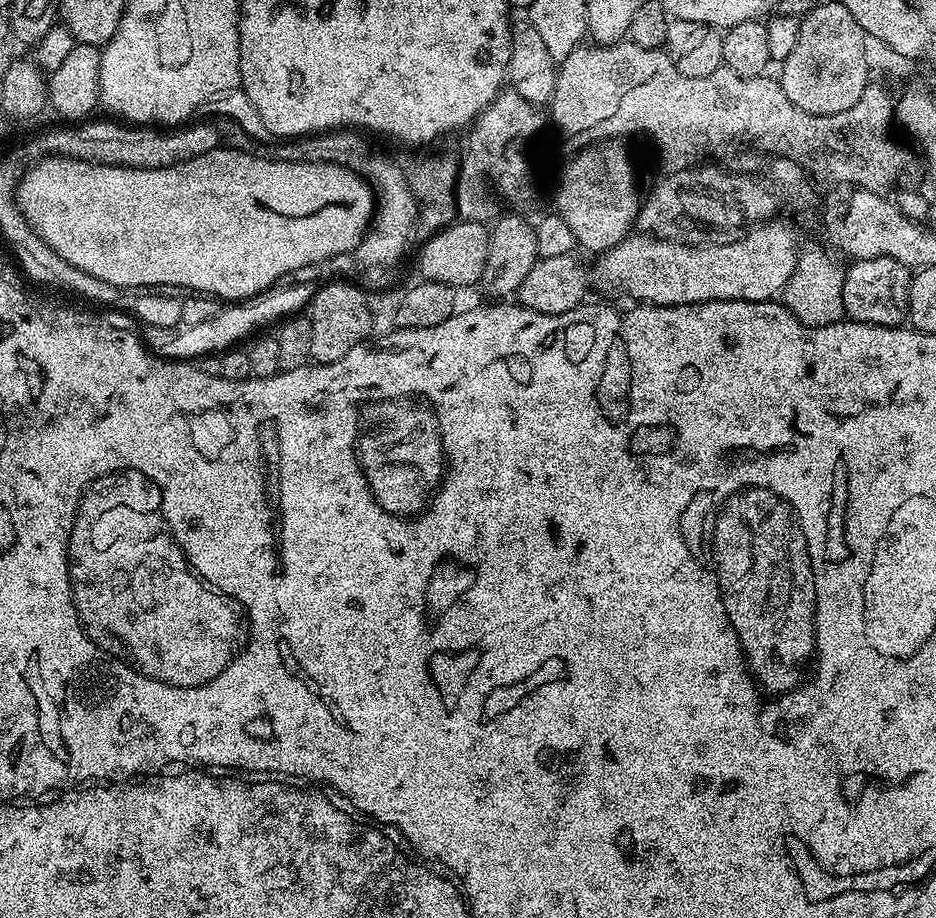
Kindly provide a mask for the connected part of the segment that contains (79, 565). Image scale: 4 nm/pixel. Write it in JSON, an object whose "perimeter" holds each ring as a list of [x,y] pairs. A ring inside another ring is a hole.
{"perimeter":[[[121,470],[111,472],[109,476],[100,476],[97,480],[92,481],[90,490],[85,491],[84,495],[80,497],[80,509],[76,511],[76,521],[72,527],[72,533],[68,535],[68,577],[72,580],[72,600],[76,604],[76,613],[80,615],[80,625],[84,627],[84,633],[108,655],[127,662],[144,676],[154,678],[163,684],[179,688],[202,686],[206,682],[218,678],[218,674],[222,674],[222,670],[226,670],[226,666],[230,666],[232,659],[248,642],[250,629],[244,605],[225,592],[218,592],[215,588],[205,584],[193,572],[192,567],[188,565],[187,558],[184,557],[184,552],[176,543],[175,535],[164,522],[159,486],[152,480],[141,478],[135,471]],[[107,492],[116,492],[116,496],[104,496]]]}

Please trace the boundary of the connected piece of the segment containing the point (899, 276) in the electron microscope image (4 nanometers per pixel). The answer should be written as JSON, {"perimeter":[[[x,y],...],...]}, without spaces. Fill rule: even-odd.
{"perimeter":[[[879,256],[869,260],[858,260],[849,263],[844,272],[844,285],[842,286],[842,302],[847,319],[857,320],[859,324],[880,324],[884,328],[894,328],[903,325],[909,319],[908,299],[913,273],[902,262],[894,258]]]}

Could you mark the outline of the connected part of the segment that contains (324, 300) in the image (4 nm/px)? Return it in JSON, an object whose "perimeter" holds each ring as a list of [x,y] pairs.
{"perimeter":[[[339,282],[317,287],[308,305],[306,314],[310,318],[310,354],[317,364],[338,362],[350,354],[354,346],[365,343],[372,332],[372,308],[368,305],[369,293],[352,282]]]}

